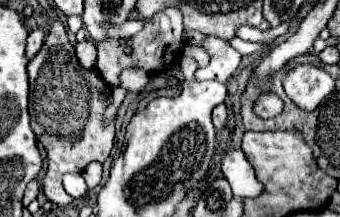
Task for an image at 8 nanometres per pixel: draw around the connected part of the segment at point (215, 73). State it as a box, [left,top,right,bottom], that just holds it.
[195,36,242,83]

